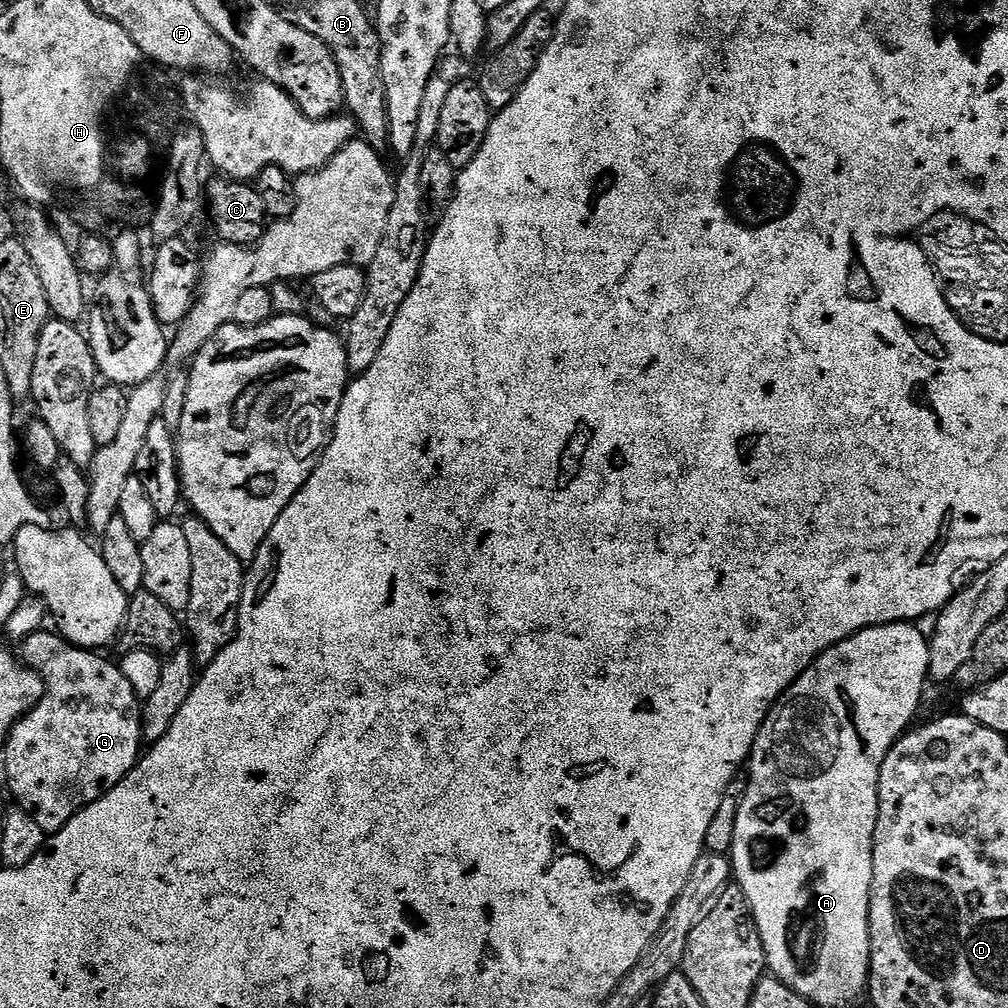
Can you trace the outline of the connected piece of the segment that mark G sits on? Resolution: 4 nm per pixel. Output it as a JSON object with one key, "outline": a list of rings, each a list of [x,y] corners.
{"outline":[[[41,630],[19,641],[18,652],[27,667],[44,677],[44,693],[37,704],[20,719],[7,740],[3,741],[4,772],[15,803],[46,834],[60,832],[74,814],[90,806],[109,792],[135,766],[142,755],[144,717],[142,700],[123,673],[121,665],[103,660],[103,655],[87,648],[77,648],[64,639],[59,631]]]}

